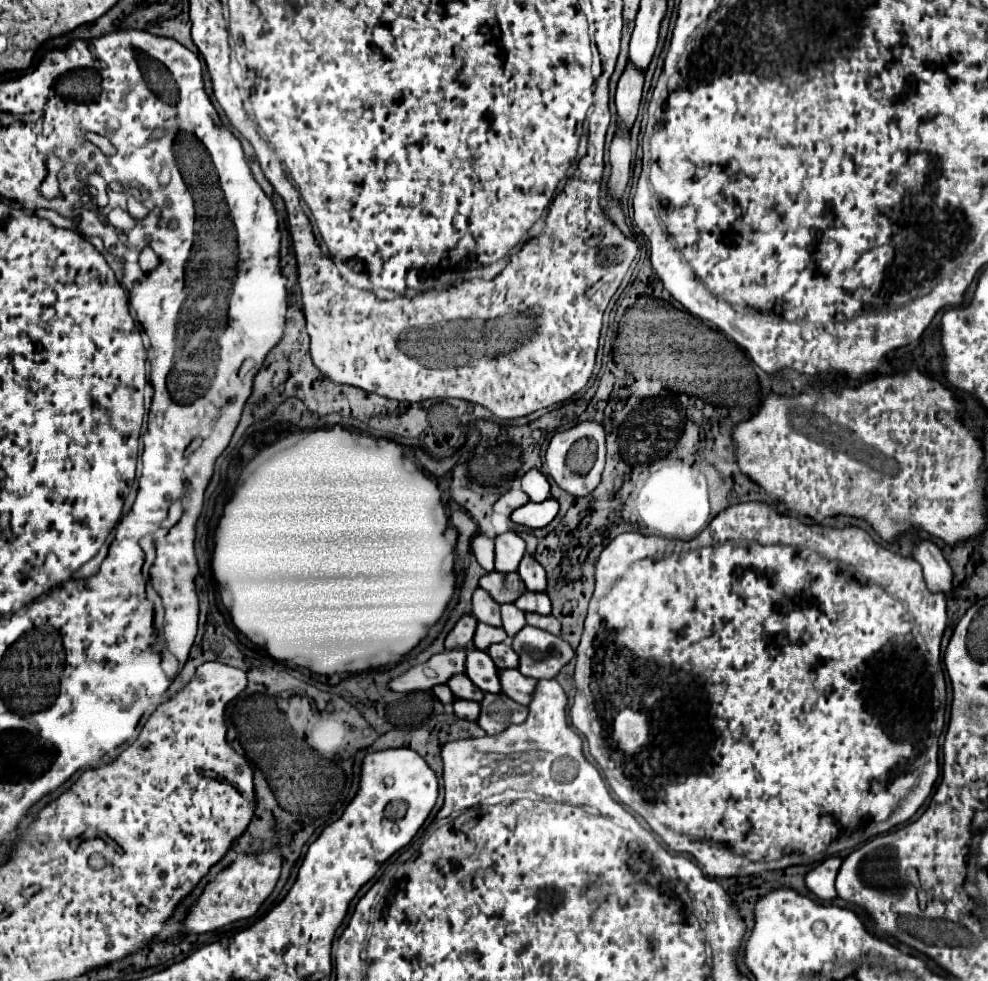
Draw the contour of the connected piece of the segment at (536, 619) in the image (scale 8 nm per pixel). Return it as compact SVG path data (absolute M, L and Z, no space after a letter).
M527 616L527 624L541 628L541 630L555 634L555 636L561 634L561 622L555 616Z

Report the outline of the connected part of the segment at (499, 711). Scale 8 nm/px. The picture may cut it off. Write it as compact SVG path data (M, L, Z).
M485 694L485 700L481 702L481 716L477 724L487 734L499 734L507 730L511 724L521 724L527 720L527 706L517 704L509 696L497 696L497 694Z

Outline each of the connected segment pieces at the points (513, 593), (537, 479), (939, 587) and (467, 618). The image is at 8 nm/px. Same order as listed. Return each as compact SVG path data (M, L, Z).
M501 572L485 574L479 586L487 590L499 604L513 604L521 594L525 594L525 584L517 572L513 572L511 576L501 576Z
M529 470L521 478L521 488L523 492L533 500L533 502L543 502L549 498L549 482L539 470Z
M919 542L915 548L915 560L923 566L925 582L931 592L943 592L949 598L957 596L953 588L953 570L933 542Z
M465 614L455 628L449 632L447 640L445 640L445 648L453 650L453 648L467 648L467 644L473 640L475 636L475 628L477 628L477 620L471 614Z

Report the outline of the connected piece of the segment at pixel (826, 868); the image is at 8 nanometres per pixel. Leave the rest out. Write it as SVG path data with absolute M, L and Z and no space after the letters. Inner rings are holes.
M829 856L825 858L817 868L813 868L807 876L805 876L805 882L807 882L807 888L823 902L829 902L837 896L837 890L835 890L835 878L837 878L837 872L841 868L841 862L843 858L841 856Z

